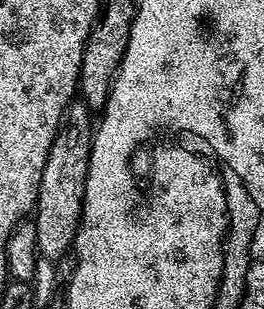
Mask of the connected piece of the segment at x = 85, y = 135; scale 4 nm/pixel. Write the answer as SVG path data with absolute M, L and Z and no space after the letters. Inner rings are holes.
M81 99L71 101L62 116L62 126L56 131L56 139L52 139L52 147L48 147L44 175L40 175L38 204L32 217L38 252L52 262L71 252L74 236L78 234L78 222L82 219L84 207L84 187L88 179L90 142L93 139L92 110Z

